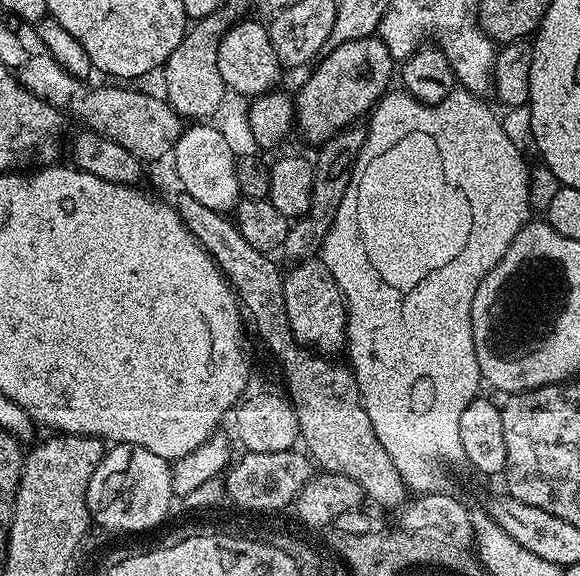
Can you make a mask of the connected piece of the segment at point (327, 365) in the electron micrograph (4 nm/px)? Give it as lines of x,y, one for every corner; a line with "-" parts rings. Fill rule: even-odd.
187,191
177,197
174,209
191,236
209,252
212,261
227,276
249,319
251,314
264,349
279,366
279,375
283,378
282,390
295,407
302,446
317,464
318,470
357,481
364,496
379,507
402,508
409,489
403,484
401,473
397,473
393,457
385,453
385,445
381,445
381,441
377,441
377,433
373,433
373,421
369,421
369,413
365,413
363,408
355,374
346,362
334,363
331,360
334,358
295,340
285,309
284,272
279,271
278,265
271,260
274,258
253,249
253,245
241,237
238,227
224,212
201,205

